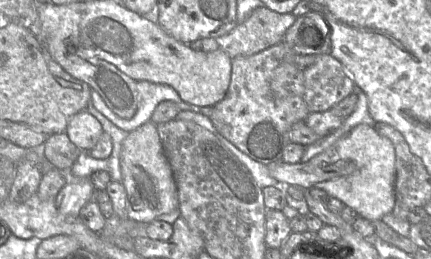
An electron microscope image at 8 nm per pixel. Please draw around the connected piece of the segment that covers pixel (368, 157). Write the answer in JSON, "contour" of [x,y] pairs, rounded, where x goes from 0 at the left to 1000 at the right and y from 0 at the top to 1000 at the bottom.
{"contour":[[[833,479],[798,533],[712,625],[673,633],[647,622],[619,637],[629,683],[652,714],[747,730],[861,857],[886,849],[914,807],[916,579],[910,548],[879,521],[868,486]]]}

